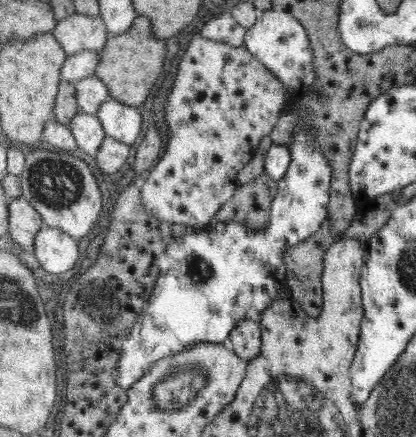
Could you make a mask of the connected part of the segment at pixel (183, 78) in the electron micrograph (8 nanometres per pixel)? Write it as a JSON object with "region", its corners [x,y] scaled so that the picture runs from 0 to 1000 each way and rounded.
{"region":[[[476,76],[462,82],[462,96],[452,101],[447,110],[447,124],[433,142],[428,169],[423,169],[423,188],[418,188],[418,201],[413,201],[413,215],[404,227],[404,243],[399,243],[399,288],[404,288],[404,334],[399,334],[399,348],[385,364],[380,375],[370,375],[334,414],[339,449],[344,455],[344,474],[351,476],[363,494],[370,494],[375,503],[401,506],[404,513],[447,513],[462,522],[476,517],[498,517],[514,510],[514,490],[563,449],[565,432],[575,426],[570,403],[572,394],[582,389],[606,359],[620,330],[630,316],[639,309],[649,309],[659,288],[668,279],[673,263],[690,249],[688,229],[692,217],[685,215],[685,201],[675,199],[675,192],[659,181],[654,165],[644,162],[644,156],[635,151],[596,112],[587,105],[558,105],[553,101],[538,101],[536,94],[500,92],[498,85]]]}

